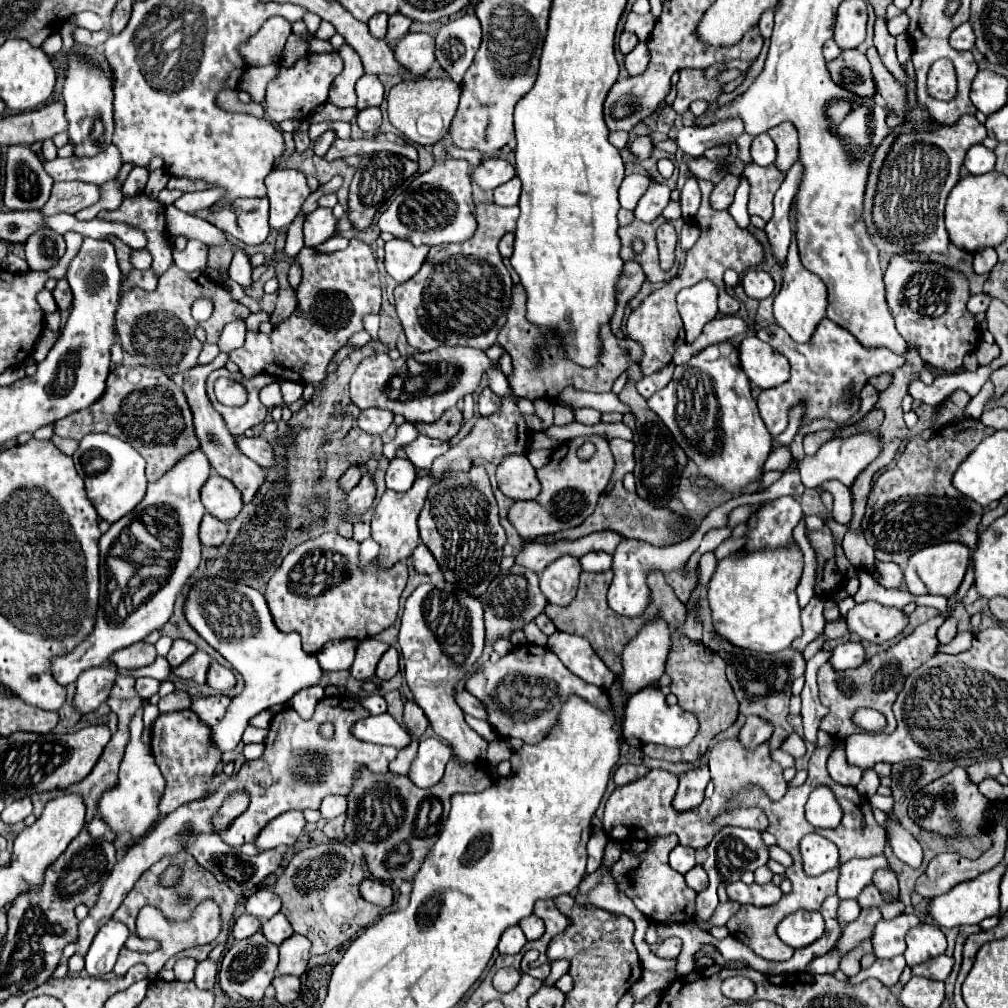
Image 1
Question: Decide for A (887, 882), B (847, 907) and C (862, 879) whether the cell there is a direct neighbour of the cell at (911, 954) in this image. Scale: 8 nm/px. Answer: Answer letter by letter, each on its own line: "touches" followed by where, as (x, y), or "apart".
A: apart
B: apart
C: apart

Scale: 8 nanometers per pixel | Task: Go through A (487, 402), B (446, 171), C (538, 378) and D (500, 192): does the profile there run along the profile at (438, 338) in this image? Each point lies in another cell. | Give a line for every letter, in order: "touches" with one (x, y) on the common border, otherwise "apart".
A: apart
B: touches (464, 240)
C: touches (506, 314)
D: touches (504, 206)

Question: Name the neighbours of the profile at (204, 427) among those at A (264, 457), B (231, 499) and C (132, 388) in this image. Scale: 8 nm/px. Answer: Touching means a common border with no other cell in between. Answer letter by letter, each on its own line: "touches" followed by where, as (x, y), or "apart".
A: touches (248, 456)
B: touches (232, 483)
C: touches (191, 416)

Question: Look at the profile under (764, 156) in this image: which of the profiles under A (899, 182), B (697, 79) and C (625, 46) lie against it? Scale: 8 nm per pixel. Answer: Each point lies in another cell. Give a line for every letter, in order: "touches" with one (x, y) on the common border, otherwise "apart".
A: apart
B: apart
C: apart

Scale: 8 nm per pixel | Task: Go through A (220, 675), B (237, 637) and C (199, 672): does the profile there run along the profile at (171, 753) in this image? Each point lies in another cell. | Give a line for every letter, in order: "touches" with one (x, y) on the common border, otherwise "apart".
A: apart
B: touches (211, 742)
C: apart

